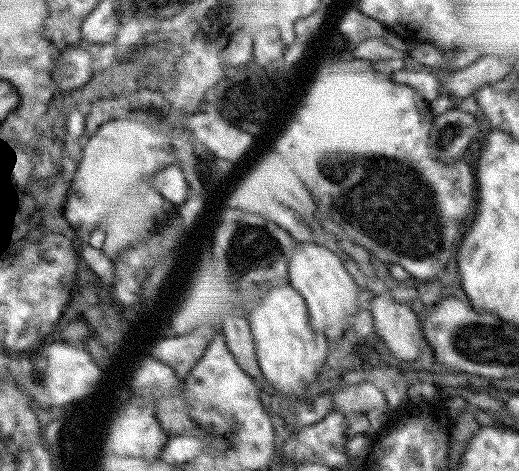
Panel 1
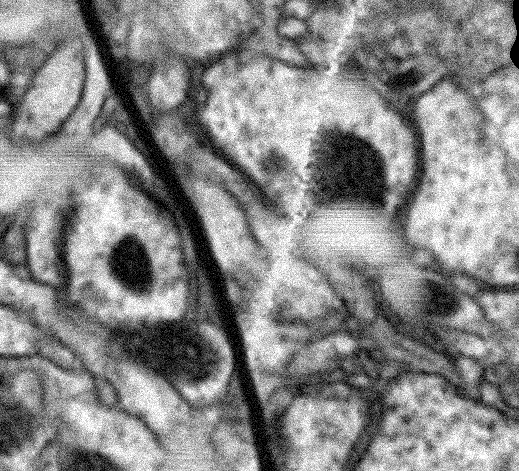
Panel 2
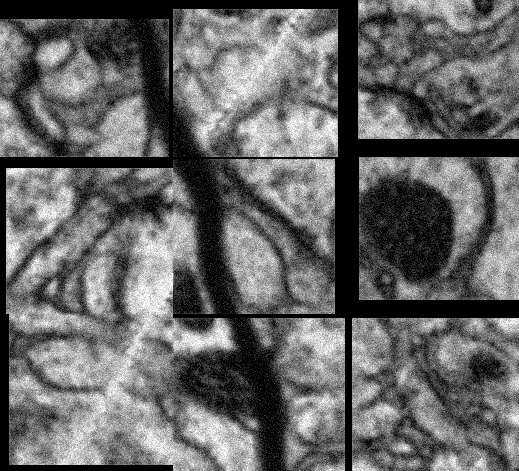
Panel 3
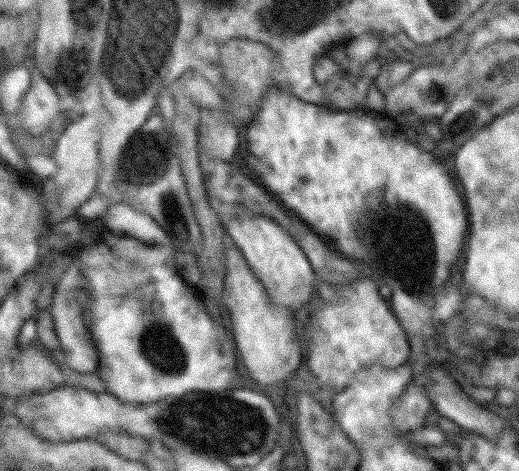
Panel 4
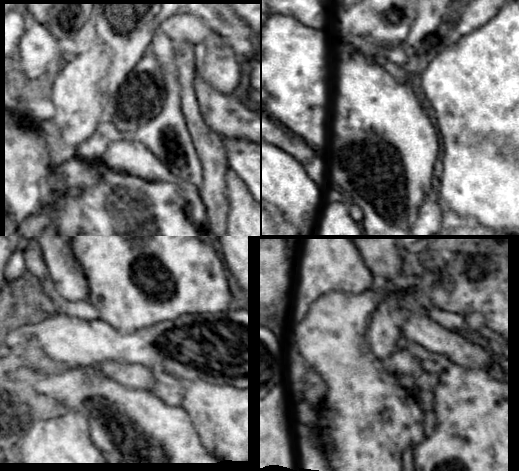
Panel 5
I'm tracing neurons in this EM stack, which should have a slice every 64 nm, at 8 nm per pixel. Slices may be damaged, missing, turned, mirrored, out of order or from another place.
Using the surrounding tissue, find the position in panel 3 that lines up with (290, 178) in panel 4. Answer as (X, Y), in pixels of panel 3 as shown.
(271, 172)

